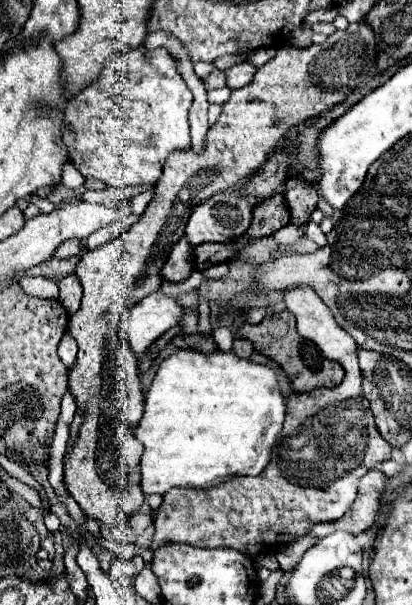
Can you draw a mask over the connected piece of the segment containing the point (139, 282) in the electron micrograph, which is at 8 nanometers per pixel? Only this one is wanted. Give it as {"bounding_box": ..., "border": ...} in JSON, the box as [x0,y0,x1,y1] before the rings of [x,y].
{"bounding_box":[64,22,390,528],"border":[[[364,22],[350,24],[344,32],[334,32],[324,40],[324,44],[312,44],[308,48],[296,48],[294,44],[286,44],[276,50],[276,56],[260,66],[254,74],[254,80],[246,84],[246,88],[232,90],[228,102],[222,106],[222,114],[216,124],[210,126],[206,134],[206,148],[200,154],[190,150],[186,152],[172,152],[162,168],[162,176],[154,186],[154,196],[146,206],[142,218],[122,236],[110,240],[108,244],[88,250],[78,266],[76,276],[82,282],[84,296],[82,304],[76,314],[70,316],[68,332],[78,342],[78,360],[76,366],[68,372],[68,388],[76,396],[78,408],[84,410],[84,424],[80,426],[78,440],[72,452],[66,456],[64,462],[64,482],[70,496],[78,502],[84,514],[96,520],[100,526],[116,528],[126,526],[130,518],[140,510],[144,504],[144,494],[140,490],[140,456],[142,444],[134,438],[134,426],[142,416],[142,386],[140,386],[140,372],[138,372],[138,358],[126,346],[126,340],[120,332],[120,318],[128,314],[128,308],[142,300],[144,296],[158,292],[162,278],[160,270],[174,248],[174,244],[184,236],[184,228],[188,224],[190,212],[198,206],[198,202],[208,200],[216,192],[224,192],[242,184],[250,174],[254,174],[268,158],[268,152],[278,148],[282,136],[286,136],[294,126],[322,116],[332,106],[344,102],[350,92],[354,90],[376,90],[382,86],[390,74],[376,72],[376,48],[378,40],[372,28]]]}

